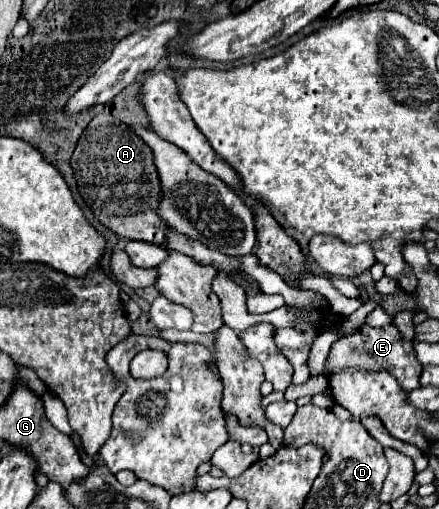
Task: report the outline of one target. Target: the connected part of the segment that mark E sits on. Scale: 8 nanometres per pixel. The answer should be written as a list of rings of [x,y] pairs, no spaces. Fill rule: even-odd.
[[[362,325],[358,333],[338,339],[332,345],[332,351],[330,351],[330,357],[326,363],[326,375],[332,375],[344,367],[360,367],[360,369],[368,369],[368,371],[386,369],[398,379],[398,383],[402,385],[404,391],[414,391],[420,387],[422,365],[416,359],[414,343],[410,339],[404,339],[394,325],[384,325],[384,327]]]

